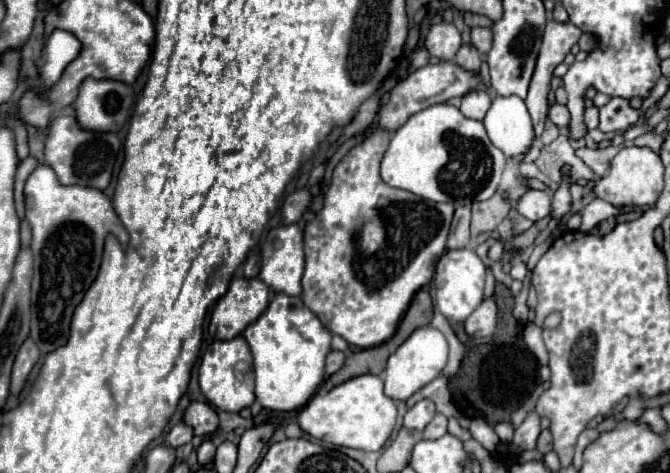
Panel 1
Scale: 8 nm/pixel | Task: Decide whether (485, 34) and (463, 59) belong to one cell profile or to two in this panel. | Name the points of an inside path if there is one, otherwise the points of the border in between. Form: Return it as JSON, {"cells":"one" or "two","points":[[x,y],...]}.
{"cells":"two","points":[[468,42],[473,44],[473,47],[485,57]]}

